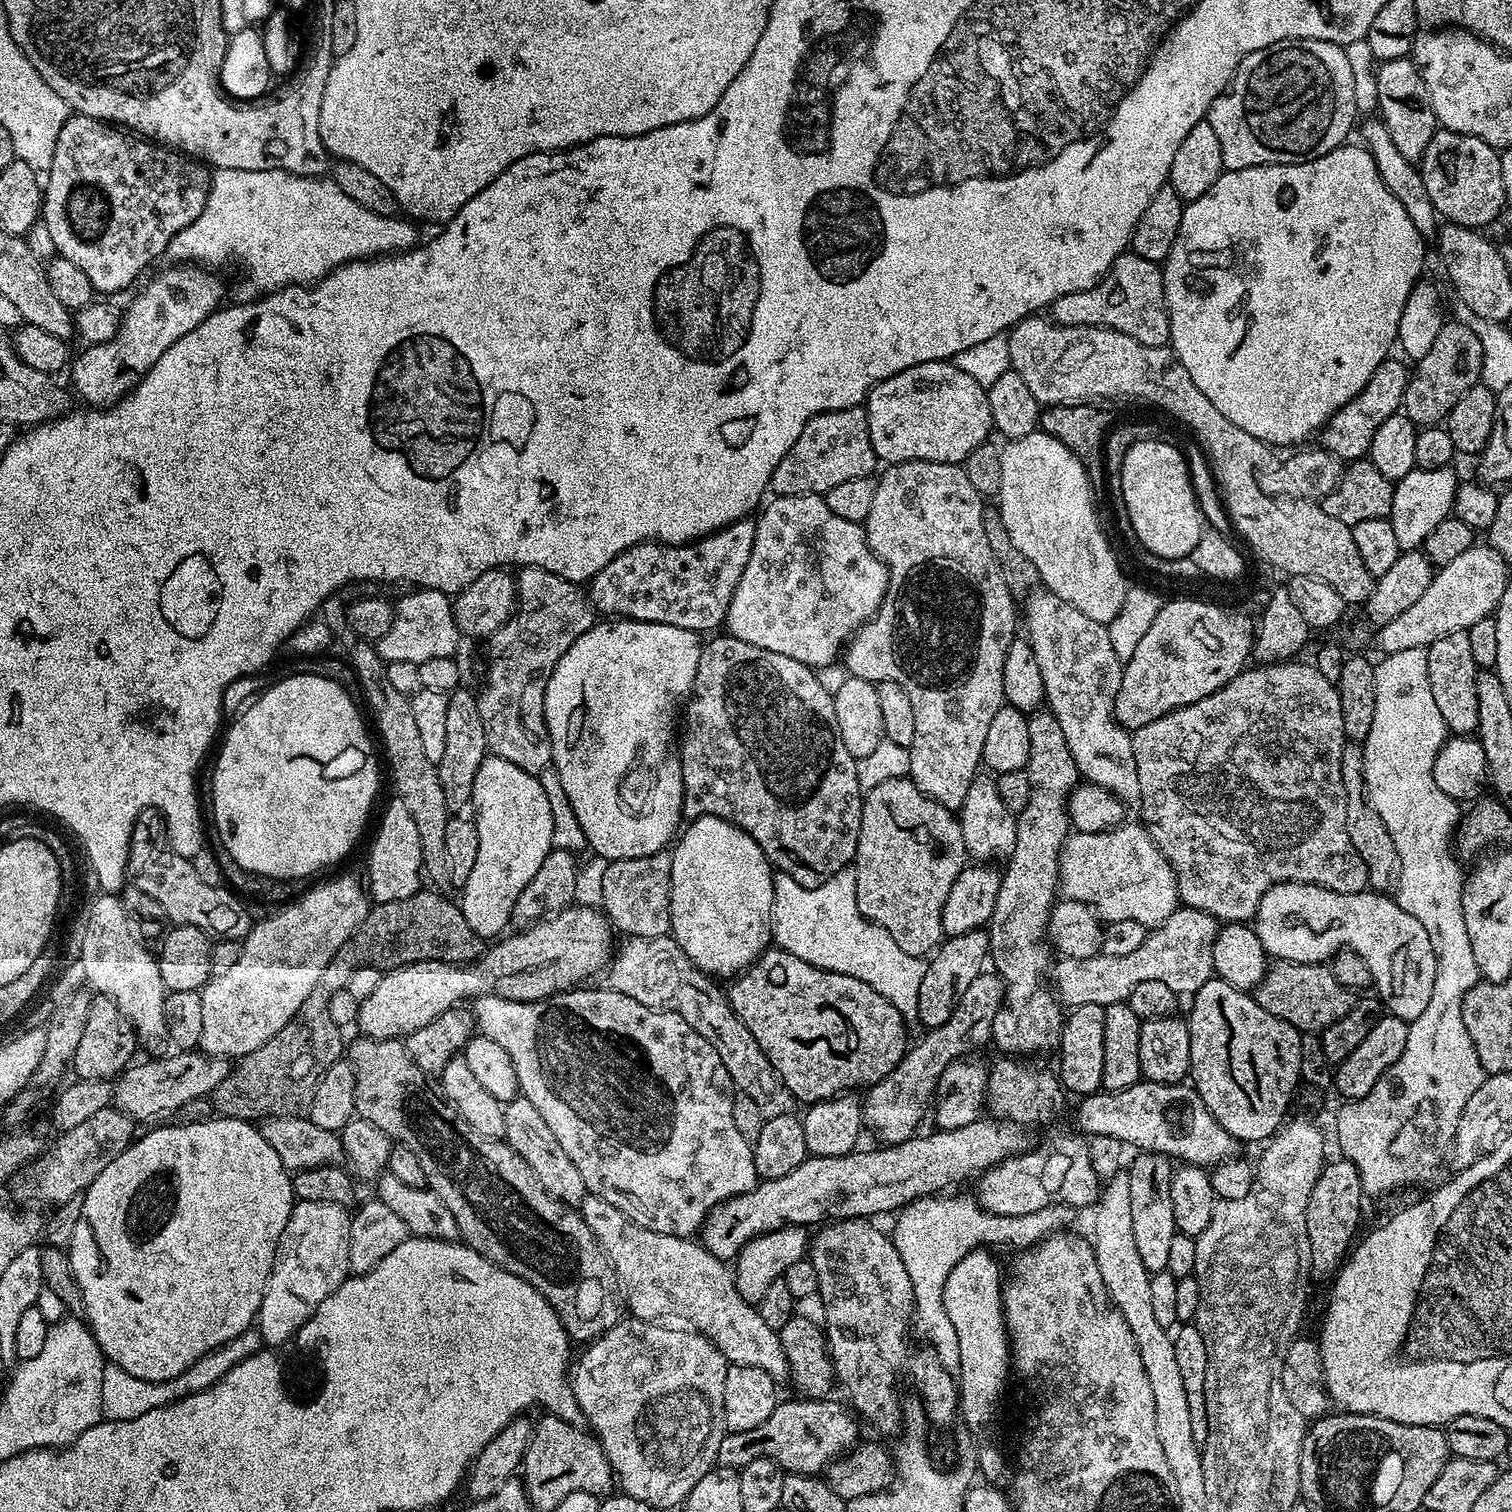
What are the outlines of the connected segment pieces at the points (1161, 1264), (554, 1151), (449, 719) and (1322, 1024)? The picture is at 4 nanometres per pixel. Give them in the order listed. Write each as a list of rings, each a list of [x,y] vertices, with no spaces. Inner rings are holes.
[[[1140,1152],[1133,1160],[1131,1157],[1126,1171],[1130,1178],[1130,1215],[1134,1222],[1134,1243],[1138,1245],[1142,1266],[1146,1266],[1146,1270],[1153,1274],[1163,1272],[1170,1258],[1170,1242],[1177,1232],[1174,1206],[1170,1203],[1173,1161],[1160,1152]]]
[[[522,1094],[504,1105],[503,1139],[527,1162],[530,1170],[534,1170],[538,1182],[542,1182],[545,1190],[559,1204],[583,1205],[588,1187],[582,1174],[578,1174],[578,1166],[574,1166],[574,1162],[570,1162],[570,1158],[566,1158],[566,1150],[562,1150],[558,1138],[554,1138],[554,1130],[550,1130],[550,1126],[546,1126],[542,1114],[538,1114],[538,1110],[534,1110],[534,1102],[530,1102]]]
[[[459,688],[449,693],[446,712],[445,751],[442,753],[438,772],[445,798],[451,811],[459,811],[467,807],[473,794],[474,778],[479,766],[487,757],[490,737],[486,734],[484,717],[478,710],[478,698],[474,692]]]
[[[1273,959],[1269,963],[1263,978],[1254,989],[1254,999],[1266,1014],[1274,1014],[1274,1018],[1282,1018],[1282,1022],[1290,1022],[1301,1034],[1319,1034],[1326,1026],[1338,1022],[1342,1014],[1346,1014],[1354,1003],[1354,994],[1348,988],[1342,987],[1338,978],[1334,978],[1331,967],[1327,963],[1323,964],[1299,964],[1289,960]]]

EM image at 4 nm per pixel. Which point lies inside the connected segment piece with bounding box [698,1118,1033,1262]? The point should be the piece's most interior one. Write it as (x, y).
(861, 1185)

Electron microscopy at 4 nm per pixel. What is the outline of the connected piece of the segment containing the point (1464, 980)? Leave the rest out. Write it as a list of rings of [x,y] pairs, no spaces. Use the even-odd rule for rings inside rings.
[[[1423,648],[1398,650],[1387,653],[1384,661],[1375,665],[1377,697],[1374,722],[1369,736],[1362,741],[1364,751],[1364,776],[1367,798],[1386,824],[1397,851],[1398,886],[1400,893],[1394,899],[1430,934],[1430,946],[1434,946],[1436,977],[1430,1003],[1418,1018],[1408,1025],[1406,1050],[1374,1082],[1374,1090],[1360,1100],[1341,1103],[1336,1116],[1336,1140],[1340,1143],[1339,1155],[1354,1162],[1360,1180],[1368,1176],[1380,1176],[1380,1180],[1368,1180],[1365,1193],[1376,1184],[1388,1184],[1384,1176],[1392,1172],[1388,1164],[1388,1148],[1392,1148],[1392,1136],[1400,1128],[1400,1120],[1412,1116],[1412,1088],[1424,1088],[1428,1104],[1436,1108],[1442,1119],[1453,1109],[1462,1106],[1482,1086],[1486,1073],[1470,1034],[1466,1034],[1466,1022],[1462,1022],[1462,1002],[1475,984],[1481,983],[1478,962],[1474,962],[1474,946],[1470,946],[1470,934],[1466,934],[1466,918],[1462,918],[1462,890],[1466,879],[1465,869],[1453,852],[1454,833],[1462,817],[1462,808],[1451,800],[1434,782],[1434,762],[1446,739],[1442,714],[1434,703],[1430,690],[1430,678],[1426,670],[1427,651]]]

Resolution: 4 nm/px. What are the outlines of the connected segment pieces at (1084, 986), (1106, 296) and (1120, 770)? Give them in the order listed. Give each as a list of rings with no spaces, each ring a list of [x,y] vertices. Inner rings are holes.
[[[1177,907],[1174,915],[1166,918],[1164,924],[1157,924],[1149,931],[1138,950],[1122,958],[1097,954],[1081,960],[1057,959],[1054,964],[1055,995],[1065,1009],[1071,1010],[1078,1006],[1125,1003],[1130,990],[1141,982],[1162,982],[1177,994],[1195,994],[1199,988],[1206,986],[1208,980],[1213,979],[1214,938],[1217,931],[1215,916],[1202,910]]]
[[[1125,250],[1093,288],[1062,294],[1051,304],[1050,316],[1062,326],[1109,328],[1142,342],[1142,346],[1165,347],[1169,343],[1170,318],[1164,297],[1164,269],[1155,260]]]
[[[1036,590],[1023,601],[1022,620],[1028,623],[1026,639],[1034,650],[1034,659],[1038,661],[1038,670],[1042,673],[1044,683],[1044,699],[1047,711],[1058,720],[1066,738],[1066,746],[1077,764],[1079,775],[1087,783],[1097,784],[1125,805],[1132,806],[1140,799],[1138,786],[1138,762],[1134,762],[1134,742],[1132,732],[1124,728],[1116,720],[1115,699],[1122,685],[1124,664],[1114,654],[1114,646],[1110,642],[1110,634],[1105,625],[1094,622],[1094,618],[1086,618],[1082,610],[1074,610],[1070,602],[1062,602],[1058,594],[1047,590]]]

